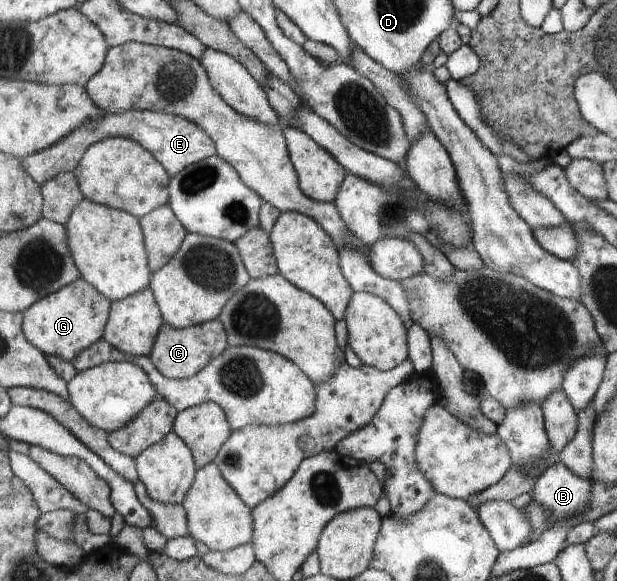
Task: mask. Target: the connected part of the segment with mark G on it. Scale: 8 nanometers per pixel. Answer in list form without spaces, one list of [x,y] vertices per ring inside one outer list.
[[[81,278],[46,296],[24,312],[24,335],[47,356],[58,356],[72,361],[82,350],[104,336],[112,301],[101,294],[89,281]]]

